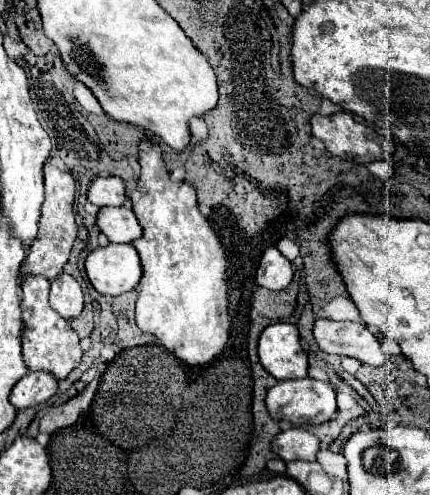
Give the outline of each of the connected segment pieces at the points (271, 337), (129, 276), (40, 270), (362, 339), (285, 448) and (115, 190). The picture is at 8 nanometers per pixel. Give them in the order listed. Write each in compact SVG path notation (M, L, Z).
M271 323L259 339L259 361L279 381L307 377L307 353L301 349L299 331L293 323Z
M113 245L93 249L85 259L85 271L91 285L101 295L121 295L139 283L143 271L137 249L129 245Z
M45 163L45 201L39 219L39 233L29 247L29 255L21 263L21 275L43 275L53 281L63 271L63 265L69 259L69 251L77 237L77 223L73 217L73 197L75 197L75 179L69 171L59 169L51 163Z
M317 319L313 335L319 349L325 353L355 357L371 367L381 367L387 361L381 343L363 323Z
M291 427L281 431L271 441L273 453L277 453L285 463L303 459L303 461L315 461L315 453L319 451L319 439L303 429L303 427Z
M97 177L89 187L87 199L97 207L119 207L125 201L125 183L119 177Z

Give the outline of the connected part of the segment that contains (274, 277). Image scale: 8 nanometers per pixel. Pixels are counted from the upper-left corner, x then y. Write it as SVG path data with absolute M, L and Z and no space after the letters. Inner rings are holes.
M267 247L257 267L257 285L271 291L281 291L291 283L291 279L293 279L291 261L283 257L277 247Z

